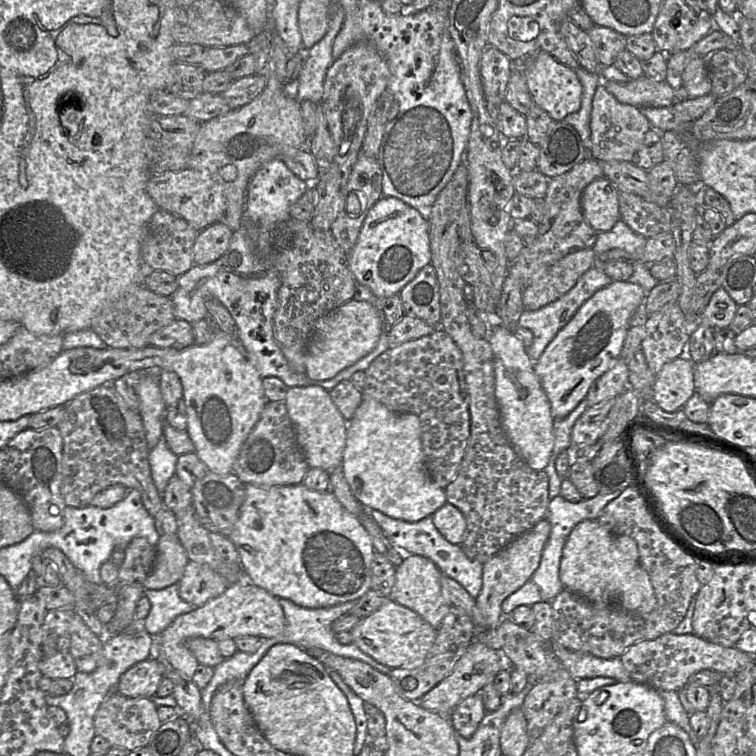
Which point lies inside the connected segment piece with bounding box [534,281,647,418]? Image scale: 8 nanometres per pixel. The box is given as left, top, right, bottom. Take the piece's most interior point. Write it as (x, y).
(585, 348)

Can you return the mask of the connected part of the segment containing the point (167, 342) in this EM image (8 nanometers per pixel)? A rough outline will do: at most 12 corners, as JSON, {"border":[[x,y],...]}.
{"border":[[182,319],[155,331],[149,346],[183,349],[195,343]]}

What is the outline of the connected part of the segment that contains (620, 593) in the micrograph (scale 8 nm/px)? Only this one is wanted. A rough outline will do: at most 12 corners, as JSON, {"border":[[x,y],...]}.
{"border":[[583,520],[563,547],[564,589],[639,614],[657,605],[636,542]]}

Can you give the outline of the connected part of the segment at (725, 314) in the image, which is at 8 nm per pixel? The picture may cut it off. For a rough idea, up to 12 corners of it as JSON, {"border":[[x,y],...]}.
{"border":[[720,287],[699,322],[715,330],[728,328],[737,307]]}

